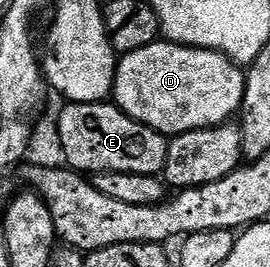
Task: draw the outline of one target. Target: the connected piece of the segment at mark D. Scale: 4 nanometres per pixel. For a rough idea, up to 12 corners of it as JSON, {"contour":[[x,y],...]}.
{"contour":[[159,41],[118,59],[112,99],[173,137],[233,120],[243,68]]}

